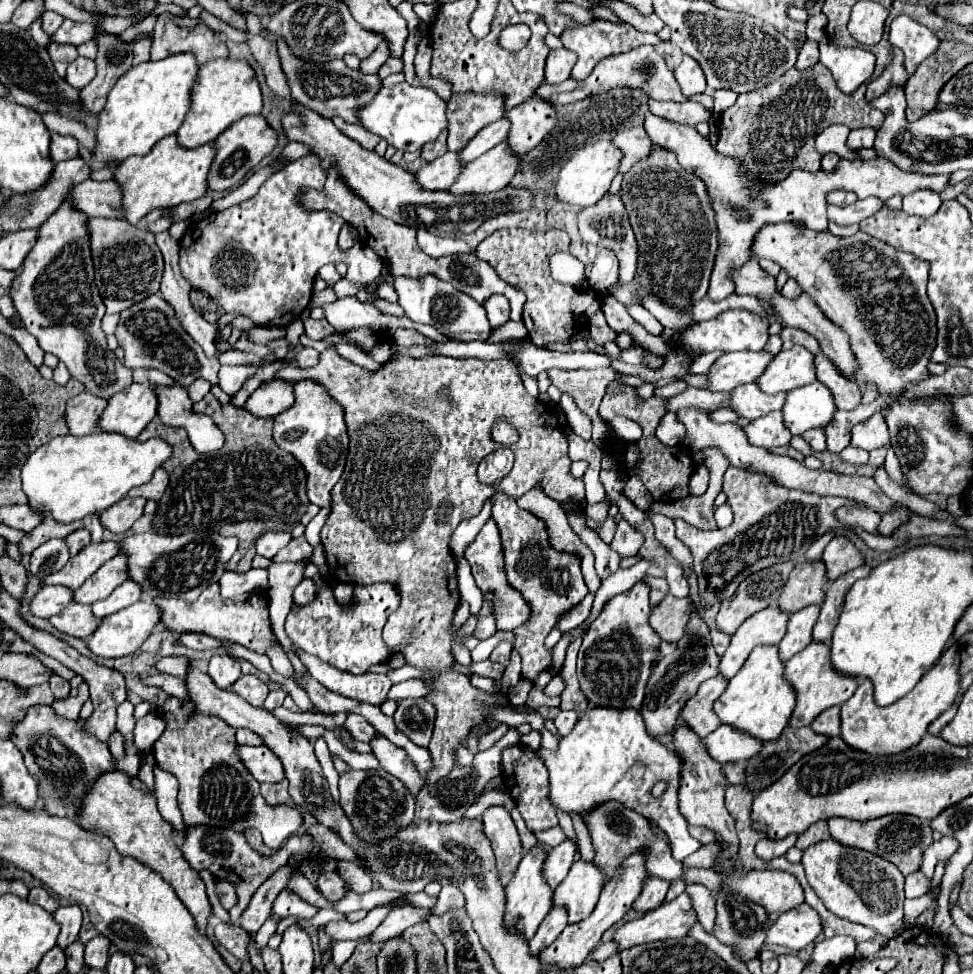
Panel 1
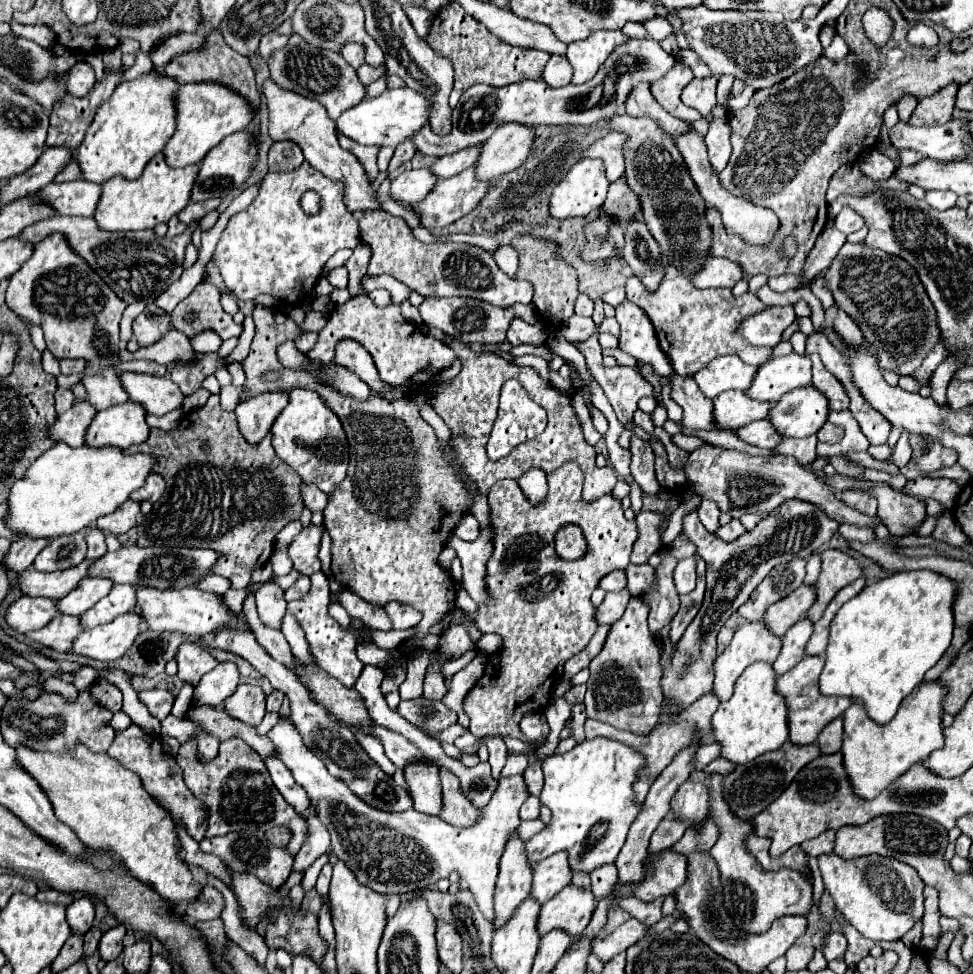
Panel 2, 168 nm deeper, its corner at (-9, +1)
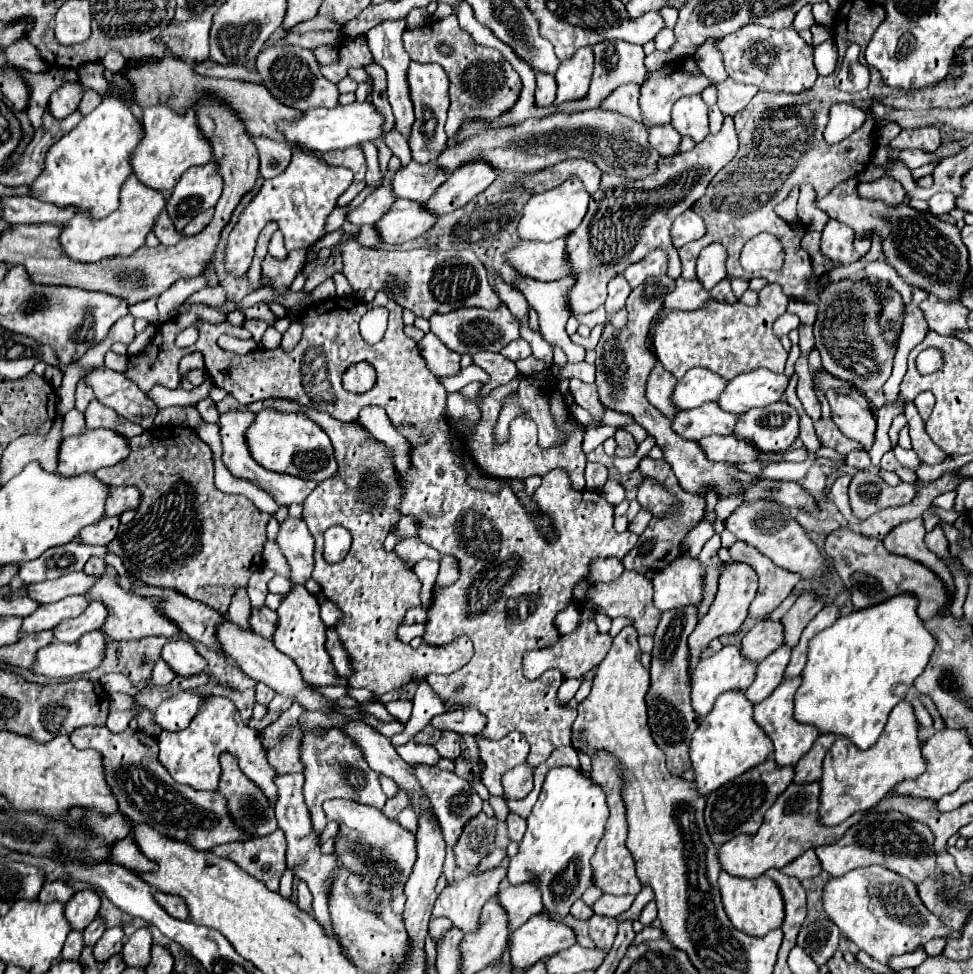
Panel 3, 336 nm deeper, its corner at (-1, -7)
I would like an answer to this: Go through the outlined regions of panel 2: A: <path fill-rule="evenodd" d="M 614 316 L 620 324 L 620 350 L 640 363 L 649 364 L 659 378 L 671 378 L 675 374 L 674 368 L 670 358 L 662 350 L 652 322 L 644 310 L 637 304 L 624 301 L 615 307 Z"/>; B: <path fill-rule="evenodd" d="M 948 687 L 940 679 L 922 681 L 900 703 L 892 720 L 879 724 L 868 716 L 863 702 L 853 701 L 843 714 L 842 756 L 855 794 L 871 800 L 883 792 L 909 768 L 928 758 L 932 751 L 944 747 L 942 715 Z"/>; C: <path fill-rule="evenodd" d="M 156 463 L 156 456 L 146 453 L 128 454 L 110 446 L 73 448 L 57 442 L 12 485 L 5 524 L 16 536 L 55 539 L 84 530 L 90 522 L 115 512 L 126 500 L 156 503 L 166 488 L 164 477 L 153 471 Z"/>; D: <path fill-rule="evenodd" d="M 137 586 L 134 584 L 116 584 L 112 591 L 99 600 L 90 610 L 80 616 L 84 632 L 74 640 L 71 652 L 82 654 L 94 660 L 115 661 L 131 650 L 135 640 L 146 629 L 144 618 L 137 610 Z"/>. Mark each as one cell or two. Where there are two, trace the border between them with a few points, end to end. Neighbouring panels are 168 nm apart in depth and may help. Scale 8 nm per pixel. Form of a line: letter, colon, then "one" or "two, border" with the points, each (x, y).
A: one
B: one
C: two, border (153, 471), (145, 479), (143, 485), (129, 496), (130, 498)
D: two, border (136, 610), (126, 611), (107, 623), (85, 629)

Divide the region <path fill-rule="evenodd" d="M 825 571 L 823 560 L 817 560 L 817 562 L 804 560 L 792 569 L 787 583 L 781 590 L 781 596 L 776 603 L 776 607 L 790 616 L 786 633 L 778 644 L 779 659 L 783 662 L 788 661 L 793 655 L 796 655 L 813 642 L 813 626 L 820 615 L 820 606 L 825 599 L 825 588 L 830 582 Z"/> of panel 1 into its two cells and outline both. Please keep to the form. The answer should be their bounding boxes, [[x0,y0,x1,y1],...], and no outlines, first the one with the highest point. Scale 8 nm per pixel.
[[776,560,830,616],[778,605,820,662]]

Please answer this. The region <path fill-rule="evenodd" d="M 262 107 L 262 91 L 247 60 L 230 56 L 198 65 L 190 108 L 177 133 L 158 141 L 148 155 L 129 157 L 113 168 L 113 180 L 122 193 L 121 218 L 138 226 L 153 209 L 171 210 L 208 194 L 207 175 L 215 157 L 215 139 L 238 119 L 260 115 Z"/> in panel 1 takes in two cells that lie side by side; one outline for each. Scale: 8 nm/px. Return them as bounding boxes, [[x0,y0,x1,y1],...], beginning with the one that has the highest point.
[[177,56,262,149],[113,134,214,226]]

